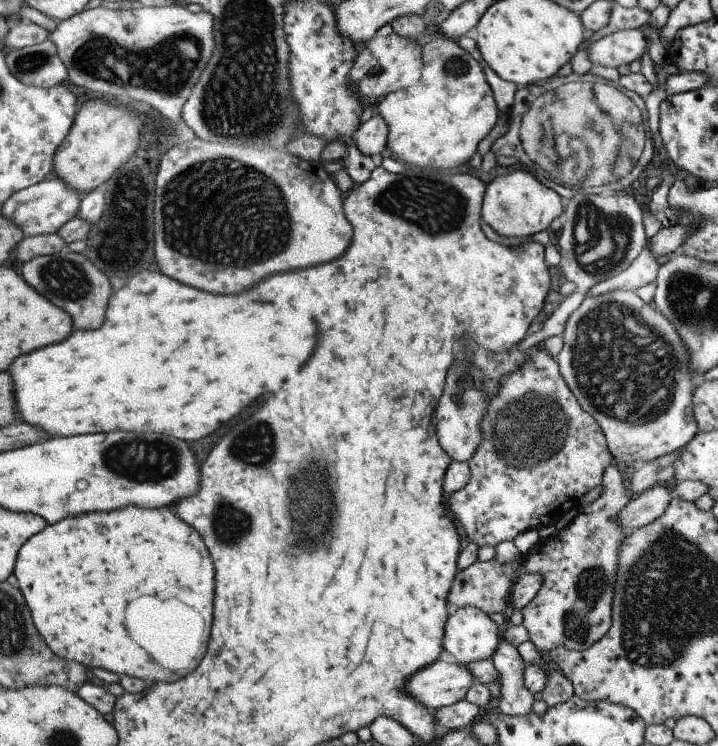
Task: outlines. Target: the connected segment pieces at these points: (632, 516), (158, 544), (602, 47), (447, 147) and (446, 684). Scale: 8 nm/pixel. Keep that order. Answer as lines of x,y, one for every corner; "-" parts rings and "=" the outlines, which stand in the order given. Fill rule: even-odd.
658,483
642,491
619,514
619,523
625,532
631,533
649,525
664,514
674,499
671,483
=
122,508
108,514
92,512
86,516
60,520
57,524
47,525
39,534
32,536
21,548
17,555
14,576
18,579
19,590
24,596
26,606
30,610
34,627
44,638
46,645
58,656
65,660
84,664
90,670
101,668
116,672
120,676
142,678
148,686
156,682
176,682
182,680
196,664
202,660
208,648
208,640
213,624
214,594
215,594
215,569
211,555
207,550
202,536
184,524
172,510
140,510
140,508
=
622,29
603,37
590,48
590,59
594,65
620,68
629,66
642,58
649,49
650,41
639,29
=
444,35
434,38
423,46
422,60
419,81
414,86
387,94
382,102
375,103
375,107
389,130
387,146
392,158
425,170
433,168
450,171
467,164
474,156
480,141
488,136
498,122
499,111
480,61
462,49
457,40
448,39
=
437,660
414,674
410,682
406,682
406,692
420,704
426,704
426,708
436,712
465,699
466,692
474,681
475,677
466,665

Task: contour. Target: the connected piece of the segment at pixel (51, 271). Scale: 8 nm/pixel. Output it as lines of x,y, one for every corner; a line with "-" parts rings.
66,246
54,255
43,255
22,263
21,267
23,280
58,308
64,308
72,316
74,328
94,330
102,326
102,314
106,314
112,285
106,274
98,270
84,254
71,252

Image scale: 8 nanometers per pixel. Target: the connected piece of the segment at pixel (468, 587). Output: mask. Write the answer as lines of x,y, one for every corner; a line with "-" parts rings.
520,553
515,560
506,564
501,564
495,559
488,560
488,562
478,560
465,570
459,570
450,588
447,603
457,609
474,606
488,615
501,613
507,616
511,606
512,588
514,588
512,577
526,557
527,554

